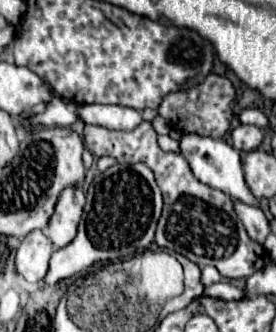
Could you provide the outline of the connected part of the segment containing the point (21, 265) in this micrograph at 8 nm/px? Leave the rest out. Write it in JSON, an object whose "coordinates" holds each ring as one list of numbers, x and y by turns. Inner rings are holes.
{"coordinates":[[40,230,30,232,18,246,16,272,22,274,28,282,40,282,48,272,52,250,52,242]]}

